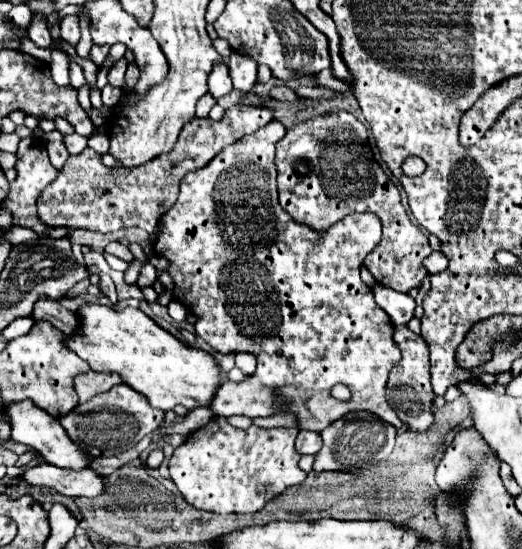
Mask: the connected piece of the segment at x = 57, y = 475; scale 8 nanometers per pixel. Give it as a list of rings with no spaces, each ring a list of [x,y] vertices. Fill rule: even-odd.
[[[42,462],[38,466],[32,466],[22,474],[22,480],[30,486],[46,486],[56,490],[64,496],[98,496],[104,492],[102,476],[96,474],[90,466],[82,470],[70,470],[70,468],[58,468],[54,464]]]

